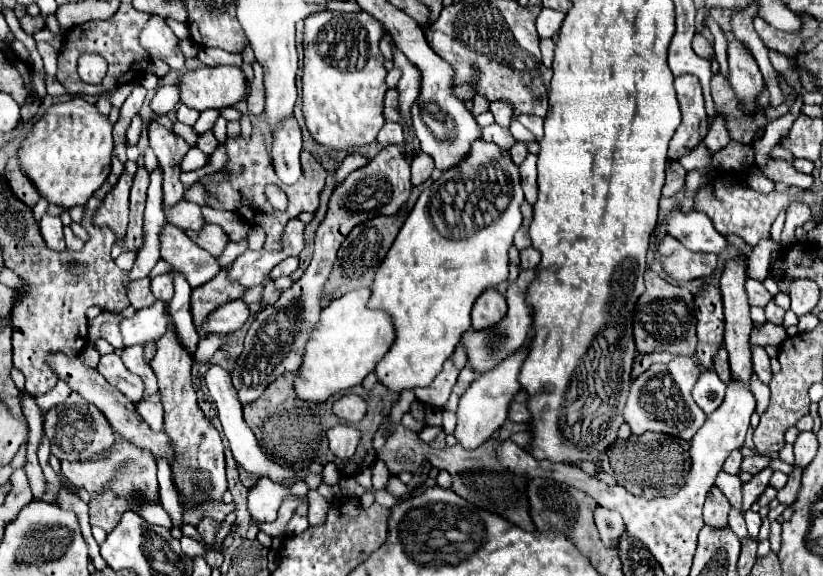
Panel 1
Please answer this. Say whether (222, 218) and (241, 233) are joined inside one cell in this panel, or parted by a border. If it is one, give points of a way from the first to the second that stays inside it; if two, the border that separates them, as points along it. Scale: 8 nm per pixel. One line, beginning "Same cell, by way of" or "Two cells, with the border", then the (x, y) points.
Same cell, by way of (232, 225)

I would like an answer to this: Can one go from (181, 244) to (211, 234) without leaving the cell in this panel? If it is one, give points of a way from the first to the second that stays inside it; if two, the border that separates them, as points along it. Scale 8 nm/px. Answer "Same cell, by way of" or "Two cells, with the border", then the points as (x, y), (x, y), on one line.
Two cells, with the border (184, 230), (187, 237), (190, 237), (199, 247), (202, 247), (217, 258)

